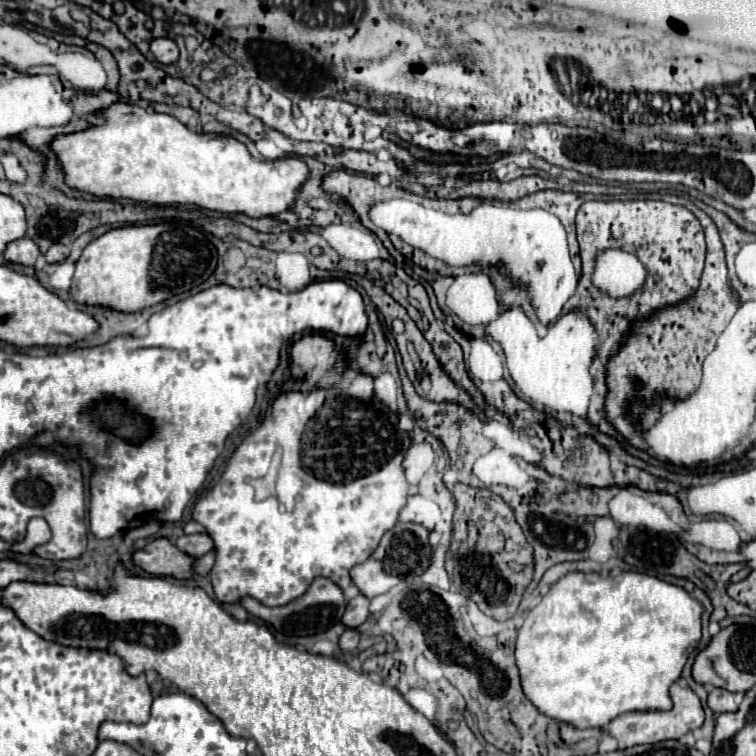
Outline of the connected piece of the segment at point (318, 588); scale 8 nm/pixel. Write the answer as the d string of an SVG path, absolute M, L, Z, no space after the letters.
M318 577L312 581L312 585L308 587L308 591L290 601L288 605L282 605L282 607L266 607L258 601L254 601L252 597L240 597L238 601L250 615L270 623L278 633L282 635L314 635L314 633L322 633L326 629L330 629L332 625L340 623L340 617L346 609L346 599L342 595L342 589L338 585L334 585L330 579L324 579L324 577Z

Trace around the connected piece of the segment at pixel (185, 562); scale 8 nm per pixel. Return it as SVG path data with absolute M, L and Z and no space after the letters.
M160 537L146 543L144 549L136 549L132 555L132 563L150 575L174 575L178 579L186 579L192 575L194 559L178 551L178 547L174 547L168 539Z

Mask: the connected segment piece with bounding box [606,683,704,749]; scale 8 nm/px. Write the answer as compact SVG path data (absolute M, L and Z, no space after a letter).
M674 683L670 687L670 699L674 703L670 711L646 711L646 713L632 711L612 719L606 731L618 741L618 749L628 749L630 745L640 745L640 743L660 743L666 739L680 739L684 733L694 731L704 723L704 711L700 699L690 687L680 687L678 683Z

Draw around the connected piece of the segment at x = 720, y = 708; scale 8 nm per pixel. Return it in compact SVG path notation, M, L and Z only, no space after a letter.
M712 689L708 693L708 707L714 713L726 713L726 711L736 711L738 705L734 703L734 695L726 689Z

